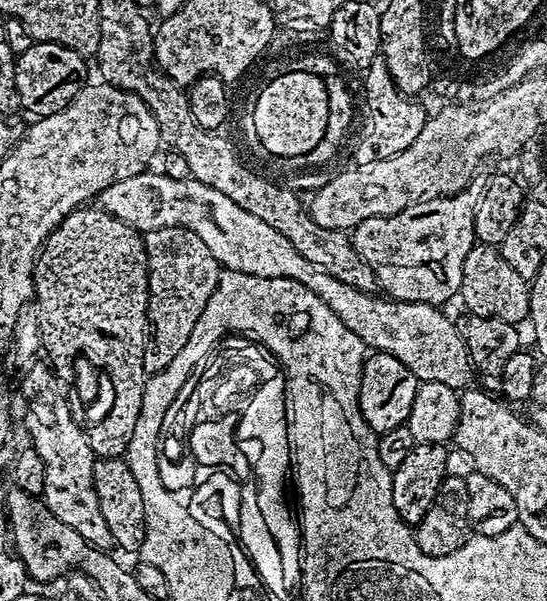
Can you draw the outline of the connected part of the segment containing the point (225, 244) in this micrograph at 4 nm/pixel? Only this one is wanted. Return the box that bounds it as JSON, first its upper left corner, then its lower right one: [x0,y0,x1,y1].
[92,172,474,392]

